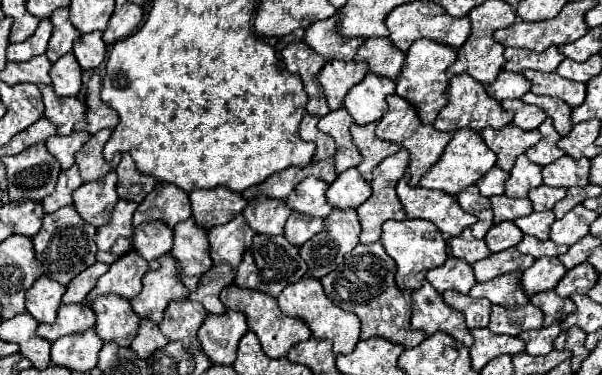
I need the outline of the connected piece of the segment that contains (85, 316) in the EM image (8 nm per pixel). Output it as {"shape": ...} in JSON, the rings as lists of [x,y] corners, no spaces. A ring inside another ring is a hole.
{"shape":[[[62,305],[58,309],[58,317],[52,325],[48,323],[40,323],[38,325],[38,335],[48,339],[48,341],[56,341],[62,335],[70,335],[70,333],[82,333],[90,327],[94,327],[96,319],[94,319],[94,311],[90,305]]]}

